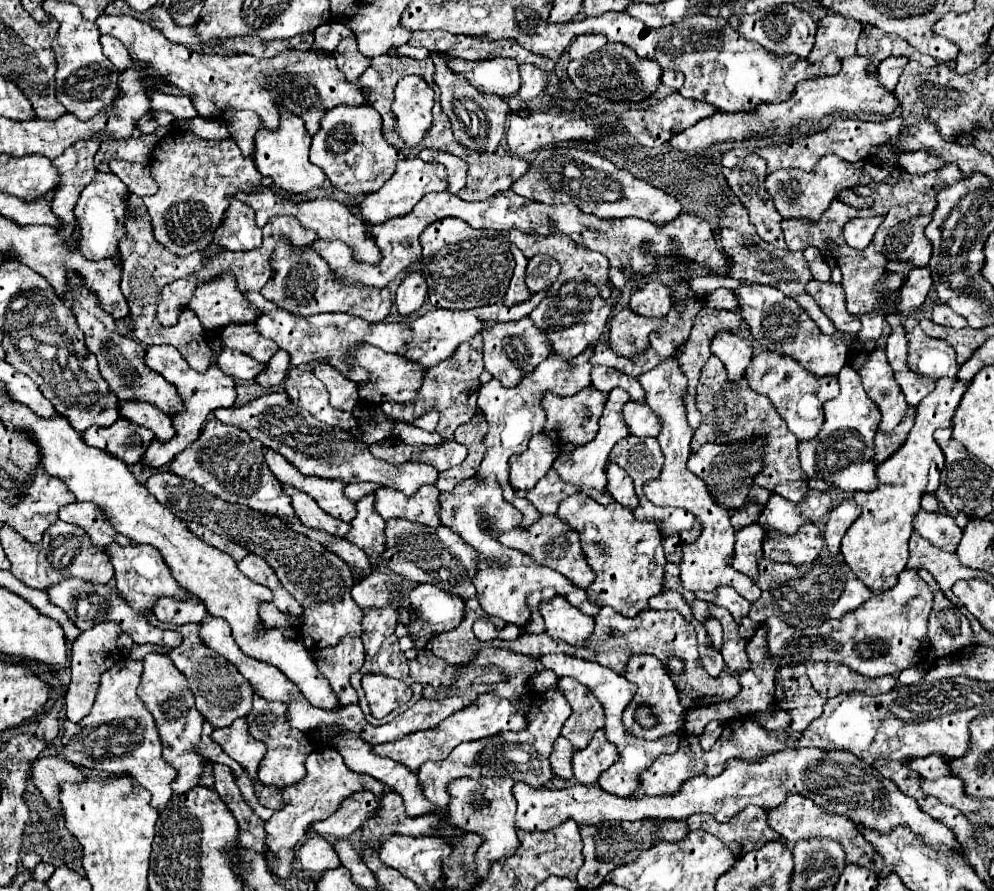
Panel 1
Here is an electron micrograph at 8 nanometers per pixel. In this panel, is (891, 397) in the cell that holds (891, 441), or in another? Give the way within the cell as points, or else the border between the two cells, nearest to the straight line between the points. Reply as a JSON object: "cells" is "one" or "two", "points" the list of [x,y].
{"cells":"two","points":[[877,431],[886,433],[895,430],[896,426],[899,426],[900,422],[903,422],[904,416],[906,416],[910,408]]}

